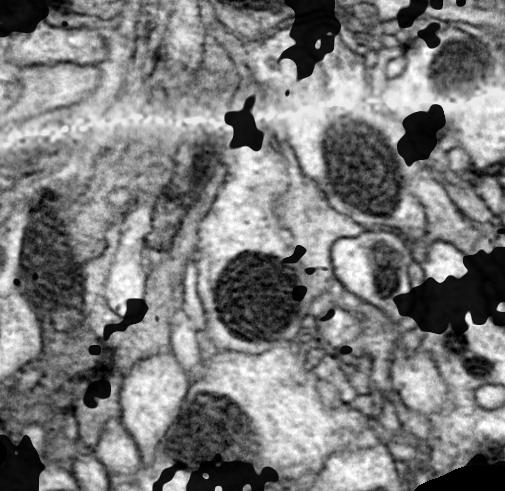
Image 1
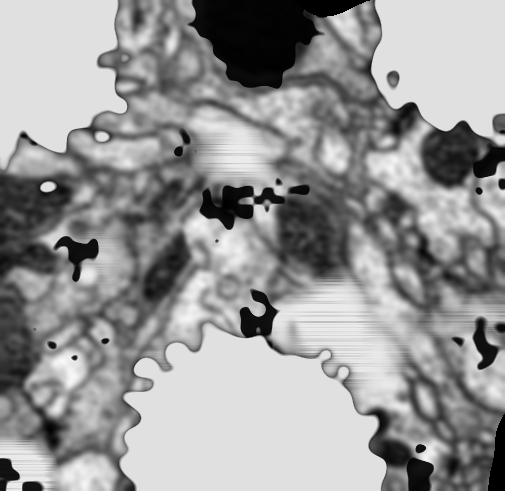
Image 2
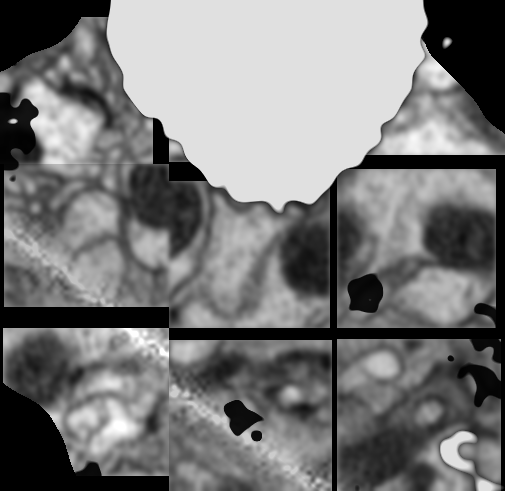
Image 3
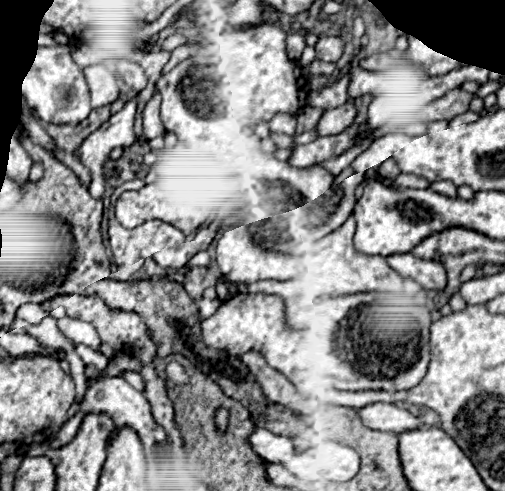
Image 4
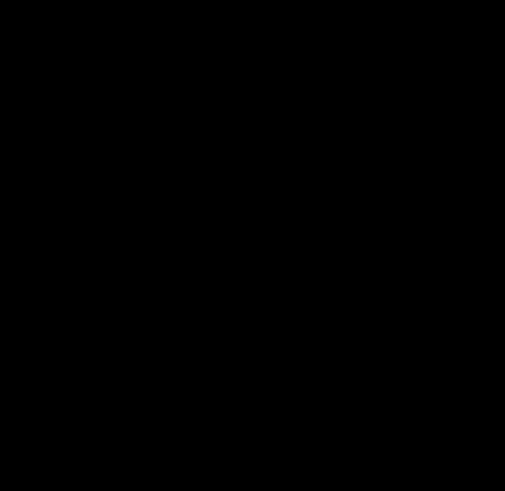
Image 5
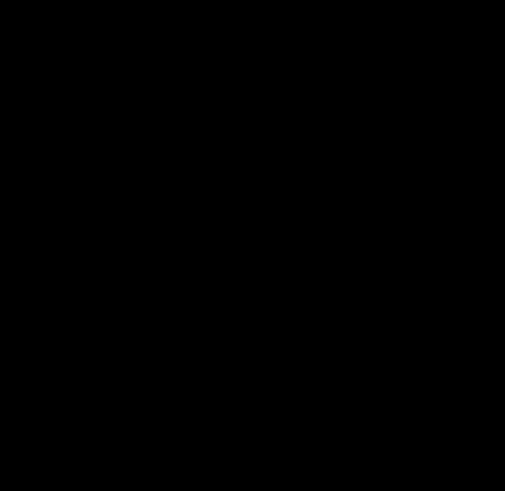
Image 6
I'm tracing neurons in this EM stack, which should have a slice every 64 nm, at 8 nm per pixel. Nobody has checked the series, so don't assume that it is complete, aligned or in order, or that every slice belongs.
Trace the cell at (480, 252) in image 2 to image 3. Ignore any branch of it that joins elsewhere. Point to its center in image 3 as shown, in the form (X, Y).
(83, 49)

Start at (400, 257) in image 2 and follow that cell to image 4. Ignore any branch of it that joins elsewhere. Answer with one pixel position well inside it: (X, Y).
(333, 120)

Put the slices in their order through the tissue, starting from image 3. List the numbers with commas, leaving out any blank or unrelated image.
3, 4, 1, 2

